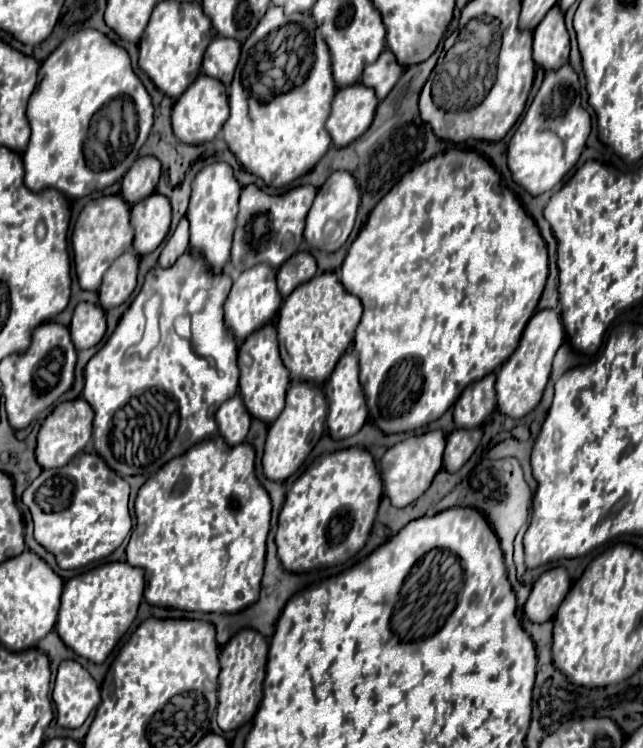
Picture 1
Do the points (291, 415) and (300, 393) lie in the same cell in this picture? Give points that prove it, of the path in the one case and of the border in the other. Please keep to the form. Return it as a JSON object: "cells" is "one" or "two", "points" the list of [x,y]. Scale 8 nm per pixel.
{"cells":"one","points":[[299,415]]}

